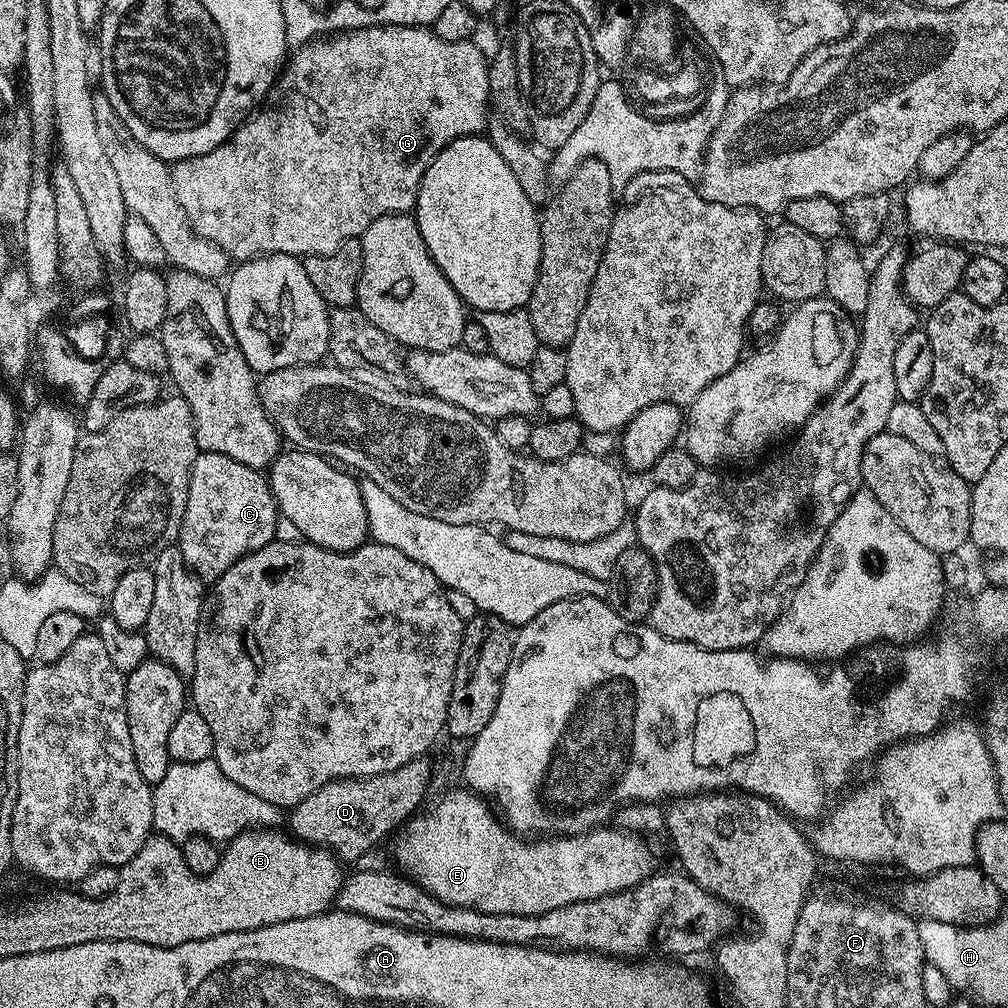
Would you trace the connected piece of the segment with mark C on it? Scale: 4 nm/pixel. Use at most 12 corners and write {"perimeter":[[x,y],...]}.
{"perimeter":[[200,452],[178,547],[201,580],[276,539],[263,471]]}

